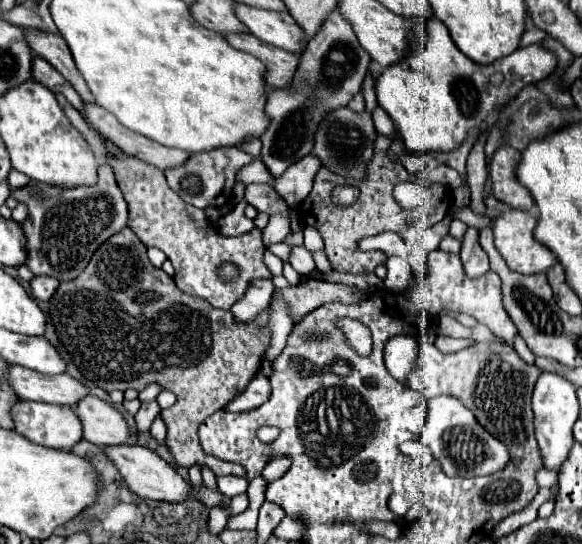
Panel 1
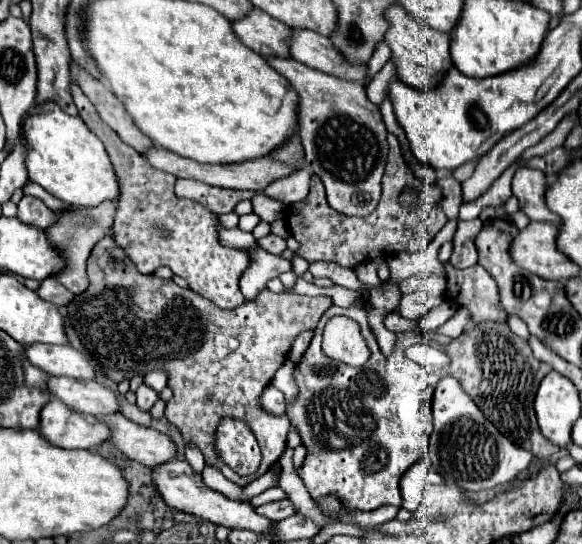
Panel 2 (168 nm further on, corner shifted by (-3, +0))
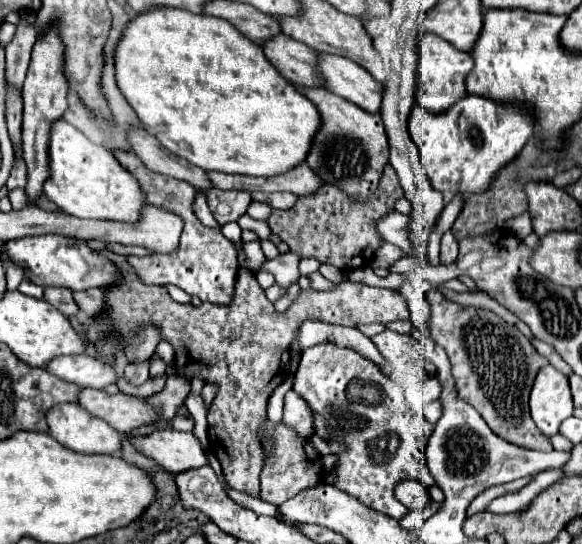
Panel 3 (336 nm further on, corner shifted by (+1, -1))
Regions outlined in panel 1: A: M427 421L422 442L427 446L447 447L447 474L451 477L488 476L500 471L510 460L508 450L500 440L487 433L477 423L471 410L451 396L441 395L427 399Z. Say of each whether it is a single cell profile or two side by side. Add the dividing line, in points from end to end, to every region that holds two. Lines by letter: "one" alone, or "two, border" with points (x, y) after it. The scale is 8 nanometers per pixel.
A: one

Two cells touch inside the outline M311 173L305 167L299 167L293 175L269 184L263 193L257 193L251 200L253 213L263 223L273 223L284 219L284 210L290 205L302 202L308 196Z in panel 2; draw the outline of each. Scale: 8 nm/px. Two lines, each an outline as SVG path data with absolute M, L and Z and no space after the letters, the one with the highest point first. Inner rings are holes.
M299 167L293 175L269 184L269 187L263 190L263 194L266 194L270 199L281 202L284 208L287 208L306 199L310 189L310 179L310 171L305 167Z
M257 193L251 200L253 213L259 216L263 223L273 223L278 219L284 219L284 205L277 200L270 199L266 194Z

